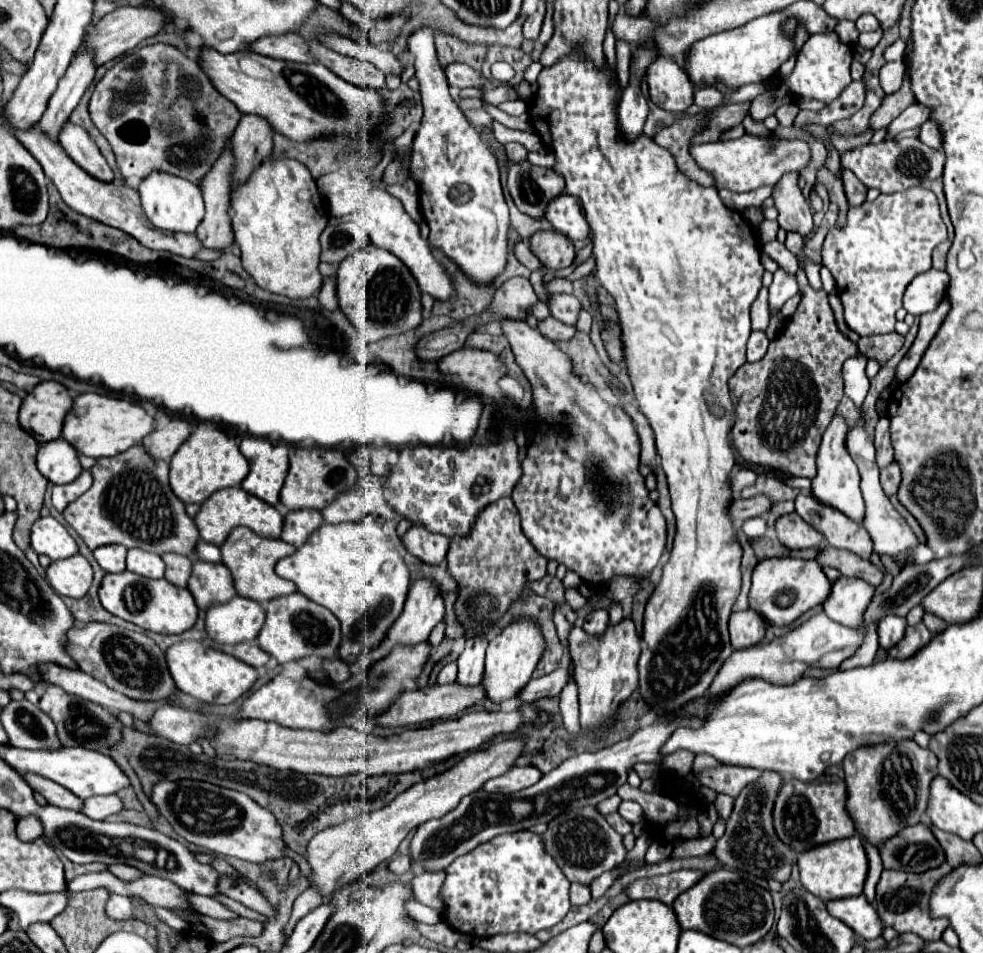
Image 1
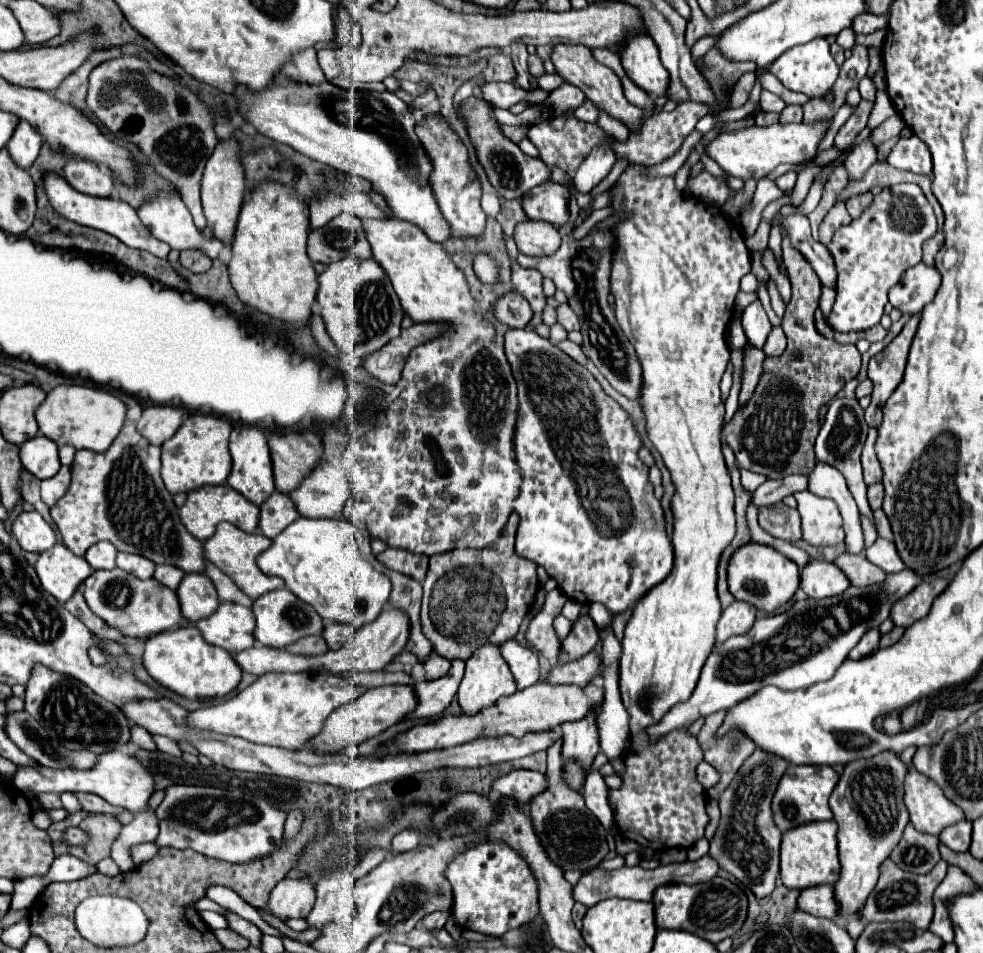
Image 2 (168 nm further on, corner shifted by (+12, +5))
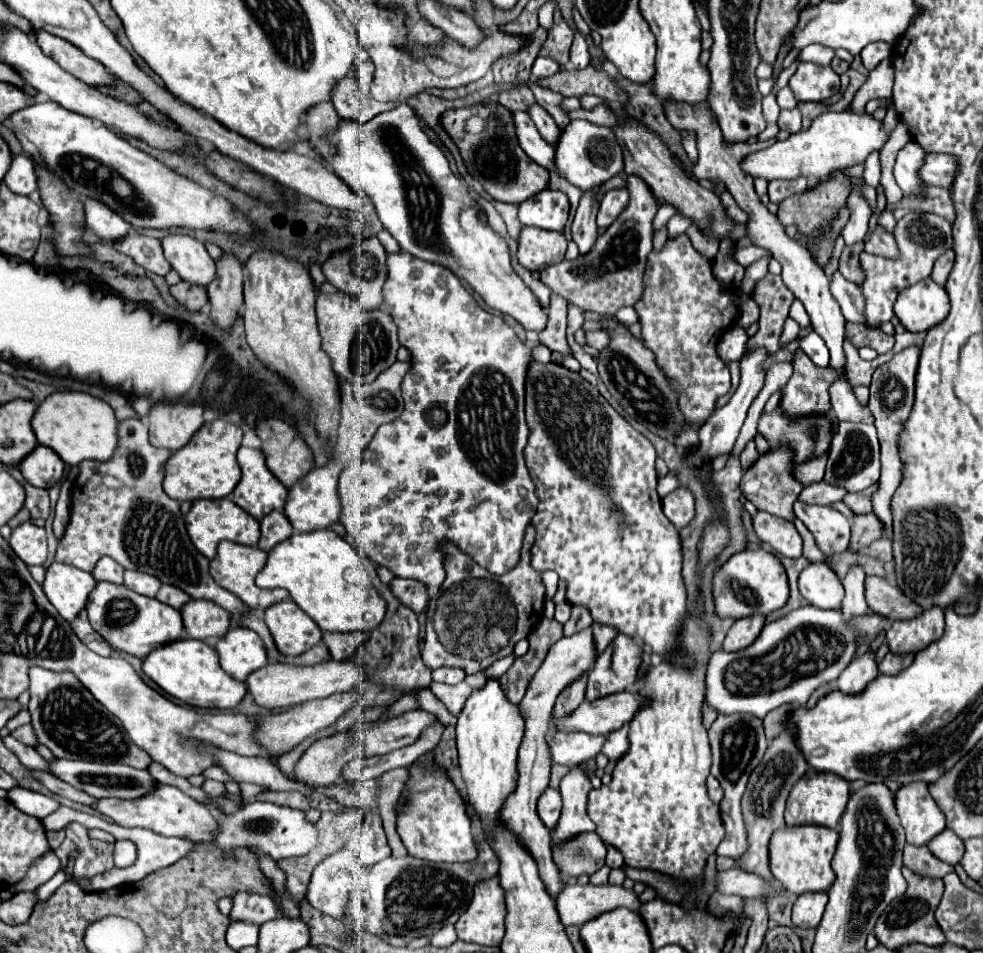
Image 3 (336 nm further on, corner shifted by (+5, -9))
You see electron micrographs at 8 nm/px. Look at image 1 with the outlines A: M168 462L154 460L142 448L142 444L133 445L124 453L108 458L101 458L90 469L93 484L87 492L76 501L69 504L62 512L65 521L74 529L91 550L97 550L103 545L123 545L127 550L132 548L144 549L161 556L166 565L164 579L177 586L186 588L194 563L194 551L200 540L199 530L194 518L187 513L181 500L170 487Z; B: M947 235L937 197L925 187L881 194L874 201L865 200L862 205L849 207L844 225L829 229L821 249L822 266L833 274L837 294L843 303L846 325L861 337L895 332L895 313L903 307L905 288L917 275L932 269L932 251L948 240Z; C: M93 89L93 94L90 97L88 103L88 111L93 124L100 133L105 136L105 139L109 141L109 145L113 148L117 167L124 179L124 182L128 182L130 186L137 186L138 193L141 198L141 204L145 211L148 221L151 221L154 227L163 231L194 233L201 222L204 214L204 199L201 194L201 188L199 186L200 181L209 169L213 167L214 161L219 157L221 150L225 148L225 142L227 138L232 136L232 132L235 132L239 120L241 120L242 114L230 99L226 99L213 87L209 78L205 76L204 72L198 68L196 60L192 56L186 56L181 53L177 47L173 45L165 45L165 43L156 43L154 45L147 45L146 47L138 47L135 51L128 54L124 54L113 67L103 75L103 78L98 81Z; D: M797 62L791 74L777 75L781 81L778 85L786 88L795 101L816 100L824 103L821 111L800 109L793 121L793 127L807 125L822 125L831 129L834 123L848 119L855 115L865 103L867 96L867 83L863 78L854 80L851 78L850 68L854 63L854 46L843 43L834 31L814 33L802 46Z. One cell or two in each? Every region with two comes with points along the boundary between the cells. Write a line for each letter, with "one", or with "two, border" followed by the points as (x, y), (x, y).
A: two, border (160, 555), (170, 551), (186, 554), (192, 558)
B: one
C: two, border (137, 185), (143, 177), (155, 168), (179, 174), (198, 185)
D: two, border (853, 79), (834, 100), (825, 105)

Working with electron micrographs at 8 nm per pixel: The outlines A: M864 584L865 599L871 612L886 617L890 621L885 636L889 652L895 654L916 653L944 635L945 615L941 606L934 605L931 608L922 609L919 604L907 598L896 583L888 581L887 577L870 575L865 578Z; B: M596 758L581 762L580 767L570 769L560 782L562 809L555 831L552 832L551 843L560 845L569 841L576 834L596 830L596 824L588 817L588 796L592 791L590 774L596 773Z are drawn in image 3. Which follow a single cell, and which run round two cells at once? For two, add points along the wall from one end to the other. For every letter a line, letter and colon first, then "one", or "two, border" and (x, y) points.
A: two, border (922, 609), (918, 615), (907, 620), (892, 620), (890, 622)
B: one

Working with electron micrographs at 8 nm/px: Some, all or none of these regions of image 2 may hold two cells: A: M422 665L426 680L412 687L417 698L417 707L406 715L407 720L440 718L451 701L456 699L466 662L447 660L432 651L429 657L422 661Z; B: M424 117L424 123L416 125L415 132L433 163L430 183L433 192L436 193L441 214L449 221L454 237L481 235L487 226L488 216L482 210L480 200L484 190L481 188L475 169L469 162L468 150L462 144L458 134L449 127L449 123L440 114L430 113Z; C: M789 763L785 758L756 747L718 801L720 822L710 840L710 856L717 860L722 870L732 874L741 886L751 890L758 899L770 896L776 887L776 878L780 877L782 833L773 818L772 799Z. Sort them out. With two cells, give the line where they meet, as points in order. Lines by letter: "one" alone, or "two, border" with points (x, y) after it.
A: two, border (451, 660), (447, 673), (440, 677), (426, 680)
B: one
C: one

